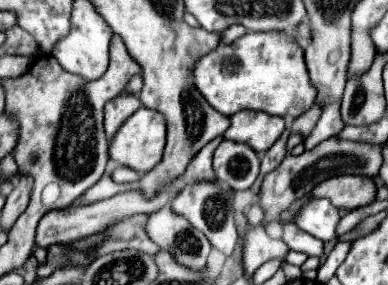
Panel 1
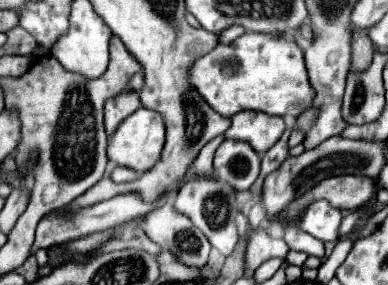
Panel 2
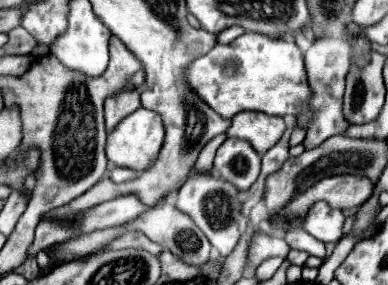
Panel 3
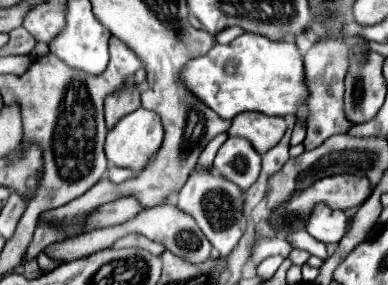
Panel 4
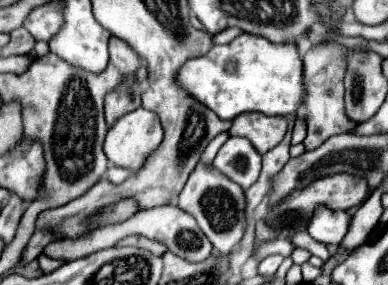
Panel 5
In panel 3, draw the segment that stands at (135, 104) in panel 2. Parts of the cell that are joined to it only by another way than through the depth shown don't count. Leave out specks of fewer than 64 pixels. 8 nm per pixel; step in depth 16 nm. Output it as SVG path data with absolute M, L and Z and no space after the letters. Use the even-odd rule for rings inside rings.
M130 86L124 88L122 92L118 92L116 96L108 98L104 104L106 132L112 132L116 128L116 124L120 124L120 120L124 120L124 116L132 114L138 108L140 108L140 90L134 90Z

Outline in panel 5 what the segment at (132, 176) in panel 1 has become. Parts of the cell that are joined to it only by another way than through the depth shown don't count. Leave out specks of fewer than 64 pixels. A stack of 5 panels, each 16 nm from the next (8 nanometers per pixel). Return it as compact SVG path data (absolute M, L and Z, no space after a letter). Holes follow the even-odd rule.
M112 166L112 168L108 168L108 174L106 174L106 178L108 178L110 182L114 182L114 184L120 184L120 182L124 182L126 178L130 178L132 174L134 174L132 170L126 170L126 168Z

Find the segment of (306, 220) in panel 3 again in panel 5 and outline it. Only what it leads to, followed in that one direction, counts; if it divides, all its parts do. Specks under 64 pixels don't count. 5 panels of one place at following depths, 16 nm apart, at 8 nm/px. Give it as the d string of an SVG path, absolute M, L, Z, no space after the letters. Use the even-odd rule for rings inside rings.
M316 206L312 218L308 220L308 234L324 244L340 244L350 224L350 216L340 210L330 210L328 206Z

